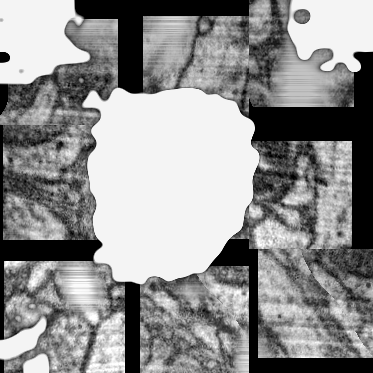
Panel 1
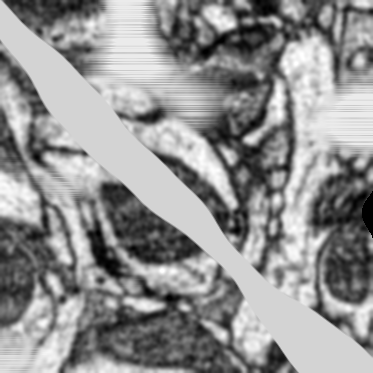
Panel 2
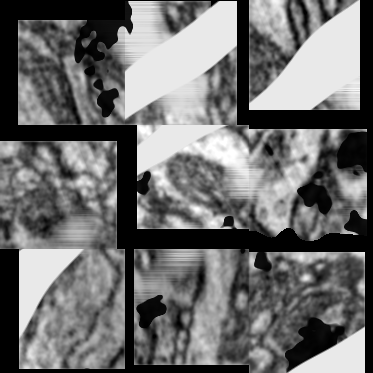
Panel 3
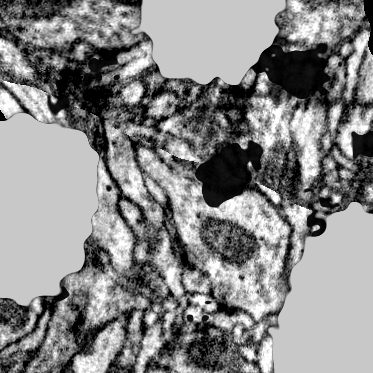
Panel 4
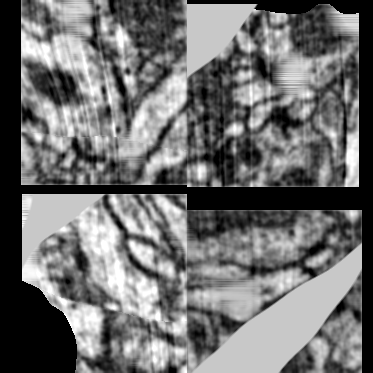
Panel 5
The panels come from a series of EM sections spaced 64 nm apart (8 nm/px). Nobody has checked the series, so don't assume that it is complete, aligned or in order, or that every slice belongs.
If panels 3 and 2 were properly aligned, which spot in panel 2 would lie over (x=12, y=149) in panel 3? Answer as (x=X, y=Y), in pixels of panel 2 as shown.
(x=93, y=280)

